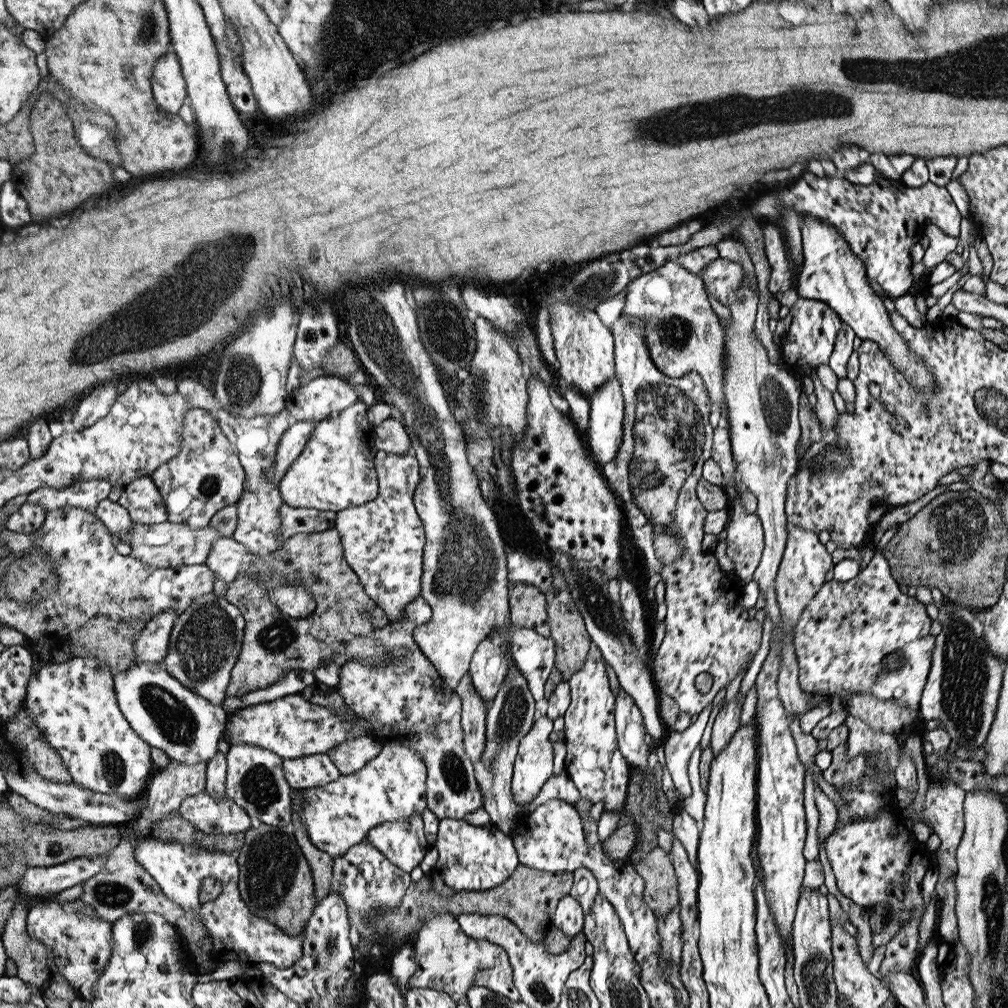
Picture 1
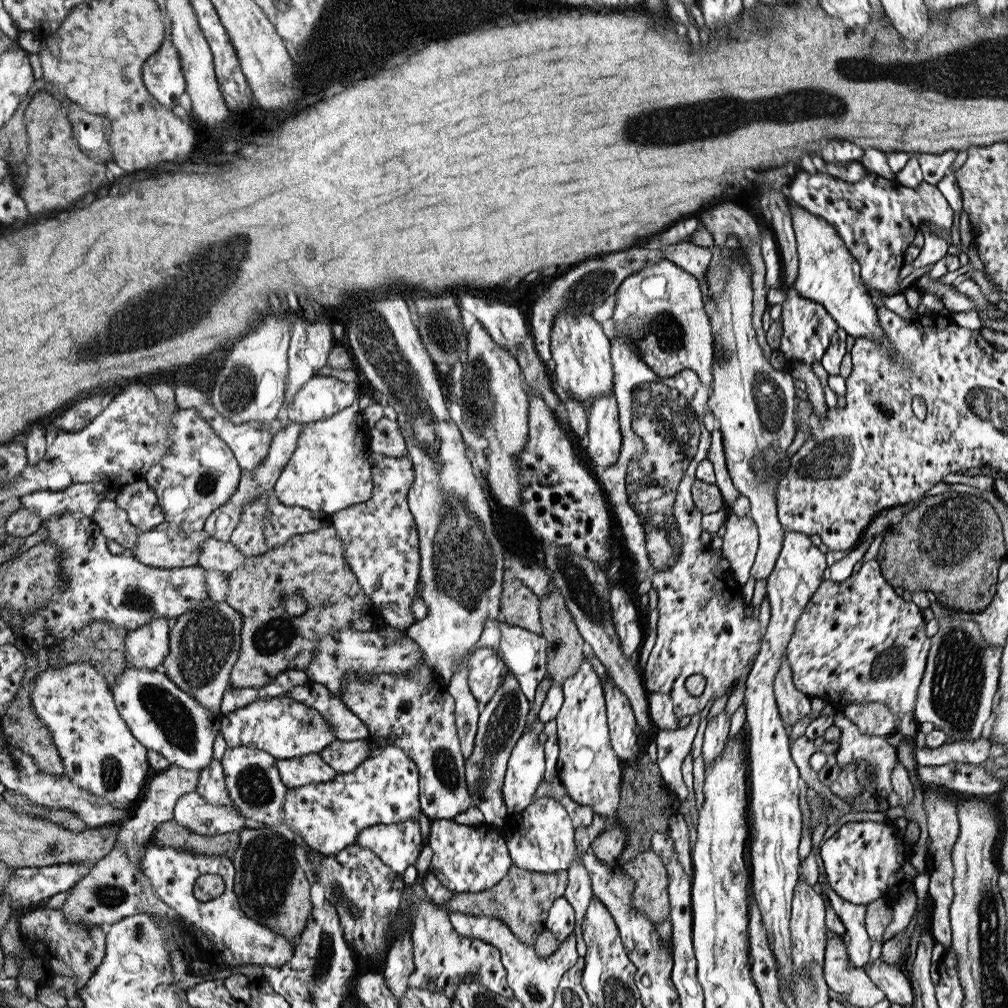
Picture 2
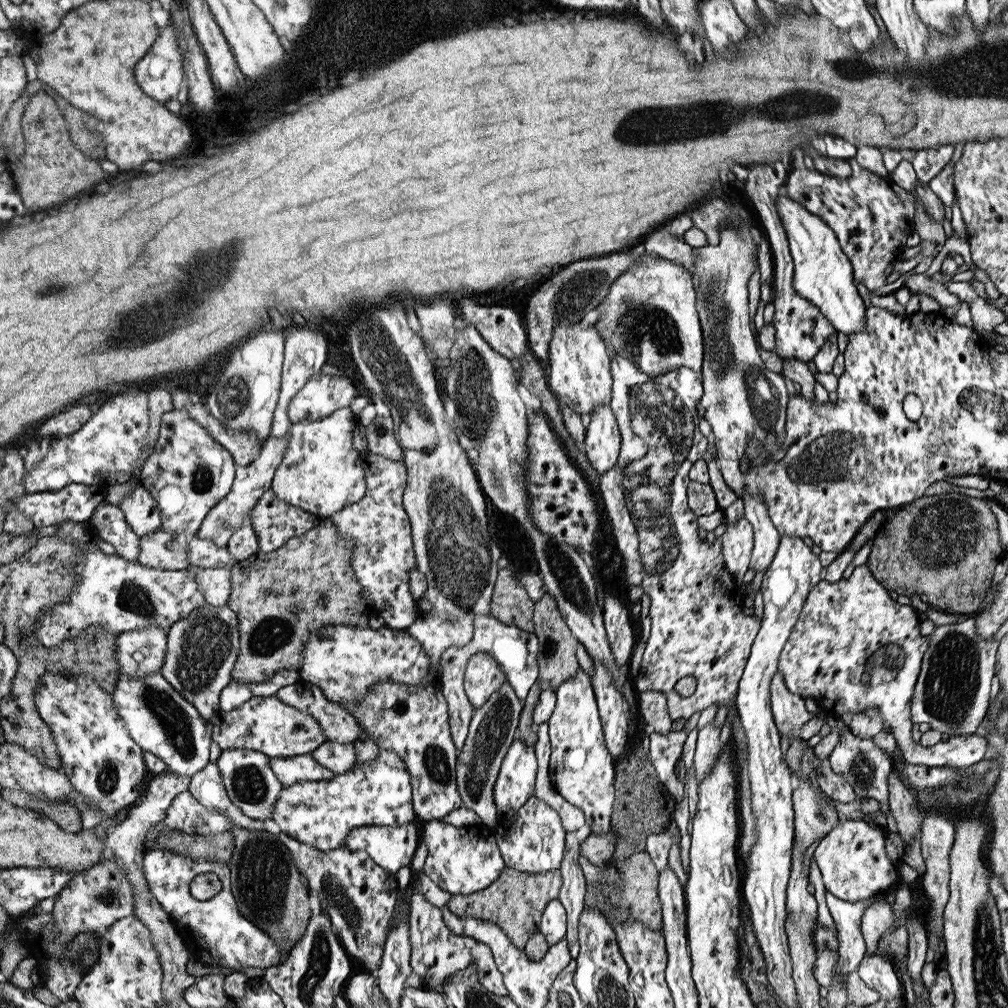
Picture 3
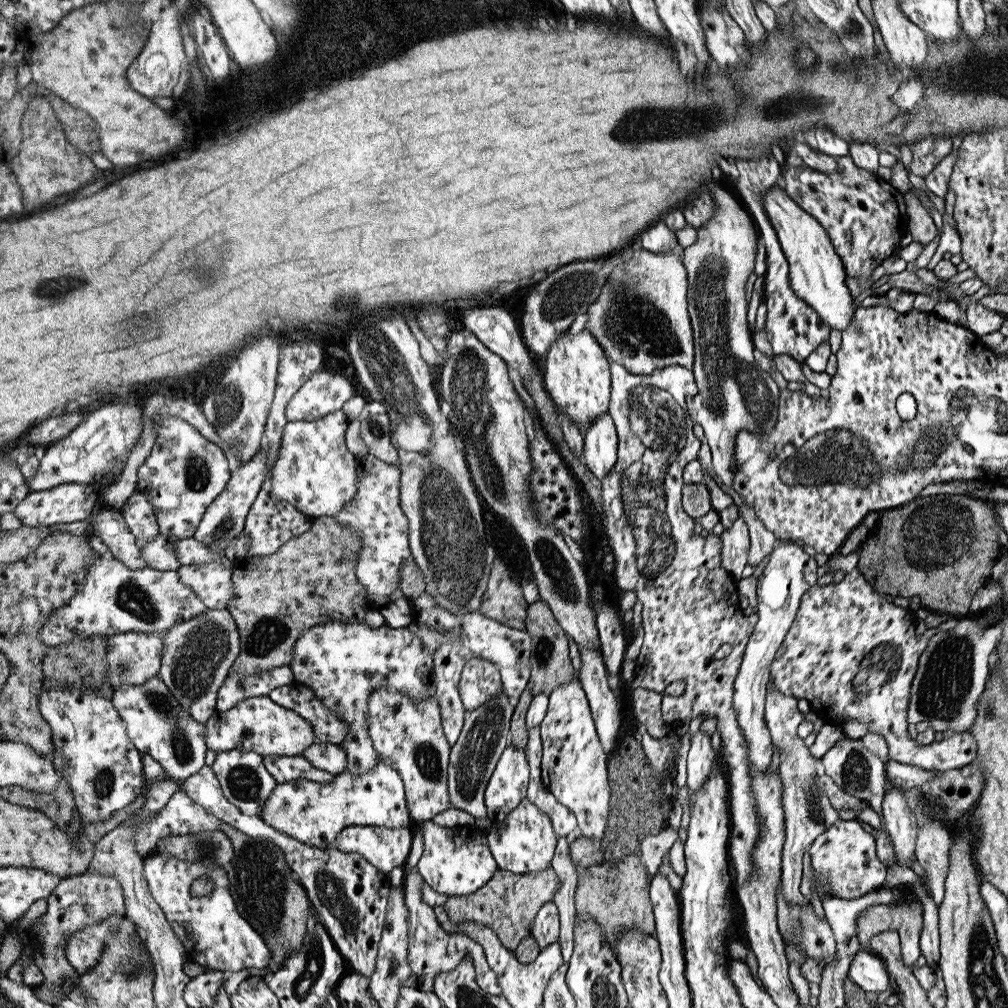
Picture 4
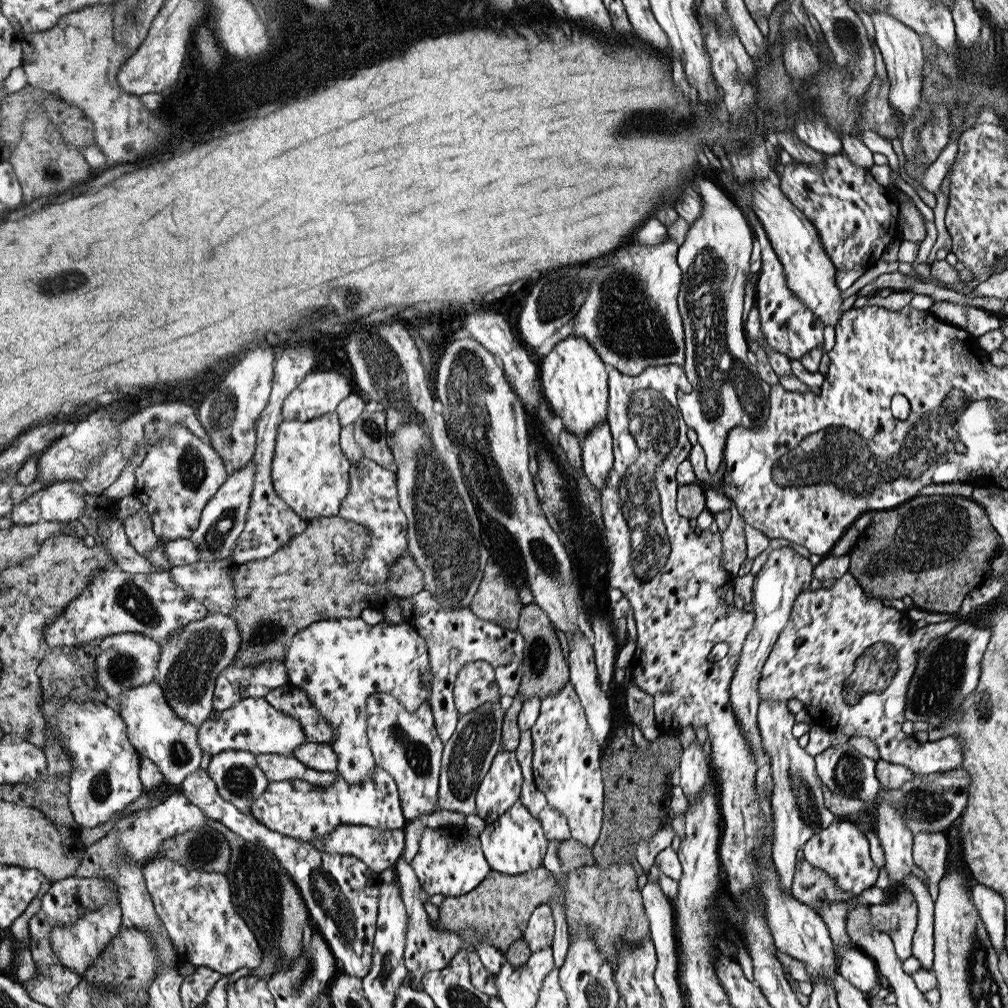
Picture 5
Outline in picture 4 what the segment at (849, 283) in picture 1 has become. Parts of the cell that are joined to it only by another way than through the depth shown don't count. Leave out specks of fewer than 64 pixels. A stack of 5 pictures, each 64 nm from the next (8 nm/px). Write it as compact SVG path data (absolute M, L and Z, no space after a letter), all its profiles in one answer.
M773 184L771 192L767 192L763 196L765 202L765 212L771 220L771 224L777 230L779 242L781 242L781 250L789 262L789 284L793 284L797 296L801 296L803 302L807 302L809 306L813 306L813 310L817 310L817 314L821 314L821 318L825 320L825 326L829 326L831 330L847 330L853 324L853 312L857 312L857 308L853 306L853 294L843 282L845 282L845 266L839 260L839 256L835 254L829 236L825 232L825 228L809 214L805 212L801 206L797 206L785 192L781 184Z

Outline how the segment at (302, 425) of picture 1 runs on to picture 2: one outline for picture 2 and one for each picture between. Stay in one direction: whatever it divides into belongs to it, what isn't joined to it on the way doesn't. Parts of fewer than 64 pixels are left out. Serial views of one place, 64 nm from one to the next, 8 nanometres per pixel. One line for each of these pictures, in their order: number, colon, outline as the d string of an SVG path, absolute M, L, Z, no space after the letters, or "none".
2: M291 422L283 432L279 432L279 434L271 440L269 450L267 450L267 454L265 454L265 458L263 458L263 464L261 464L259 468L255 468L255 470L251 470L251 472L249 472L249 470L241 470L239 484L237 484L235 494L233 494L233 496L231 496L223 506L215 508L215 510L209 514L209 518L205 520L203 532L207 532L207 536L211 536L211 538L215 538L215 540L221 540L221 542L229 542L231 532L239 526L239 516L241 516L243 508L245 508L251 500L257 500L259 496L263 496L263 494L267 494L267 492L271 492L271 488L275 486L275 482L277 482L277 478L279 478L281 468L289 462L289 458L291 458L291 454L293 454L293 450L295 450L297 436L299 436L301 428L303 428L301 424Z

